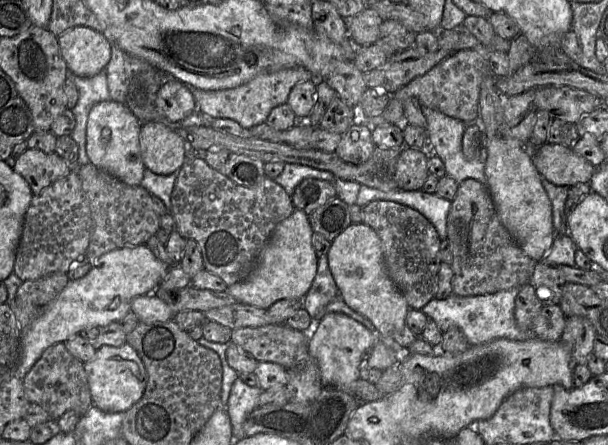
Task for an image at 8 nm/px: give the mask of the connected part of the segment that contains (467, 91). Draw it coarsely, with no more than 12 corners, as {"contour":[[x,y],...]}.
{"contour":[[452,53],[391,96],[366,124],[401,125],[413,97],[466,124],[477,121],[485,57]]}

